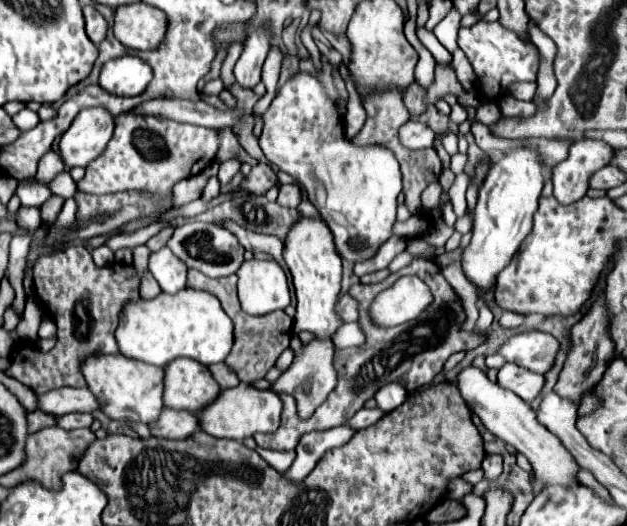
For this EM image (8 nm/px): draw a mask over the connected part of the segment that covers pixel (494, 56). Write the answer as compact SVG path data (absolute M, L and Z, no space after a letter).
M479 20L471 28L461 28L459 36L457 36L457 44L471 60L471 66L481 82L481 90L491 100L505 94L509 84L513 84L513 82L527 82L527 80L535 82L535 76L539 70L537 48L531 42L521 40L511 30L503 28L499 22Z

